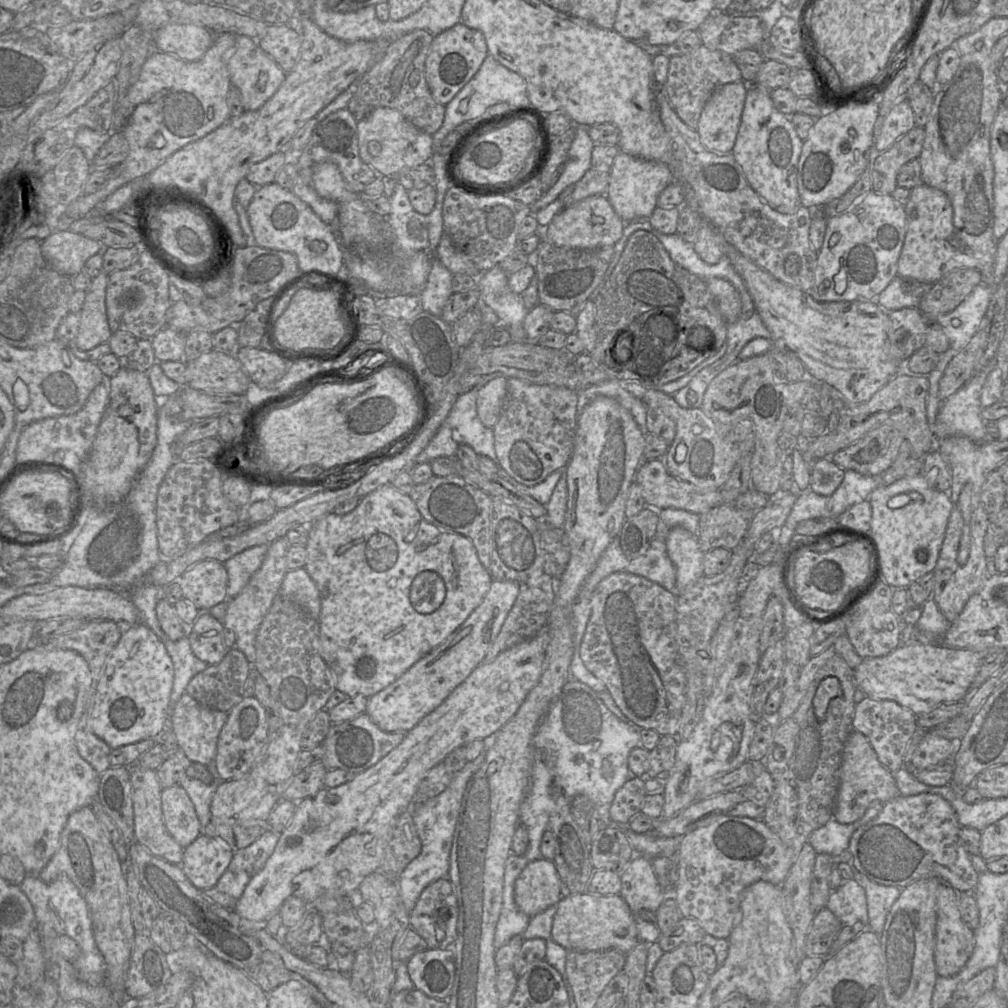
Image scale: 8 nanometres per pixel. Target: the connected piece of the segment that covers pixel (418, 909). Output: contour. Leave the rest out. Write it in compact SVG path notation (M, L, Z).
M441 878L421 892L410 912L410 928L425 940L429 949L452 949L458 913L452 884L448 878Z

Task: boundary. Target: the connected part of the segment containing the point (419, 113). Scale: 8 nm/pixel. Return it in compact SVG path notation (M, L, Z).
M415 30L399 37L386 47L378 61L359 79L357 90L346 107L357 121L363 119L377 107L389 107L399 111L415 127L429 135L439 130L444 121L445 106L433 100L425 79L425 61L433 37L426 30Z

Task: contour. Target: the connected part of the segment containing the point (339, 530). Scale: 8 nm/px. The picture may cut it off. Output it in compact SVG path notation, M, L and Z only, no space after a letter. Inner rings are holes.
M392 484L382 485L361 498L357 507L348 514L336 515L331 512L313 522L309 526L306 550L307 559L304 568L320 593L319 652L334 675L336 690L348 697L362 694L370 698L396 681L418 660L444 642L468 618L481 604L493 581L488 569L481 564L476 548L470 539L428 523L411 497L397 490Z

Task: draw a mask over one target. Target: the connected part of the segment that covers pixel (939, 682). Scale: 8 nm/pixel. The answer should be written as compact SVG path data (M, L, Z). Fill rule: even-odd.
M910 641L885 656L864 658L854 669L855 681L871 699L895 701L918 716L939 705L963 701L982 660L983 655L977 651L947 647L936 641Z

